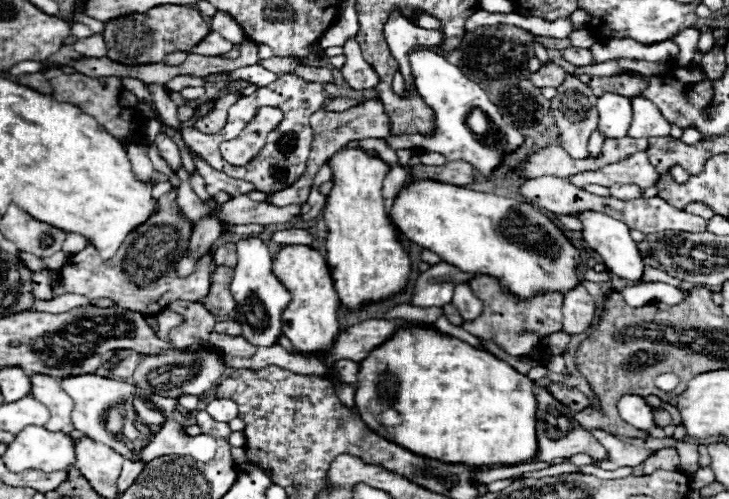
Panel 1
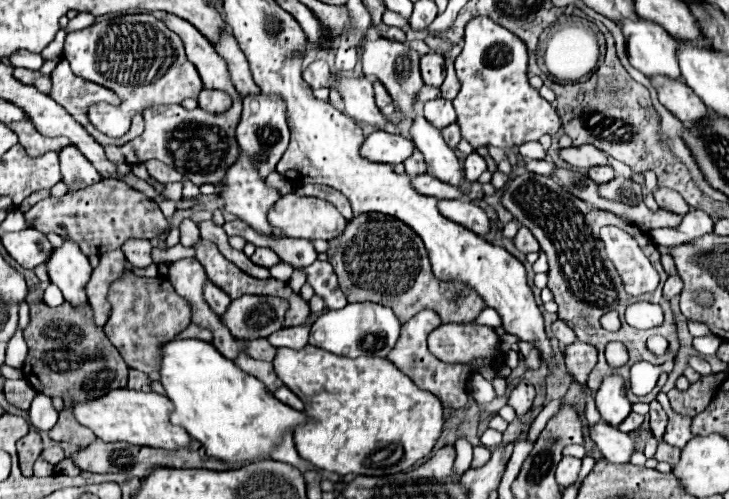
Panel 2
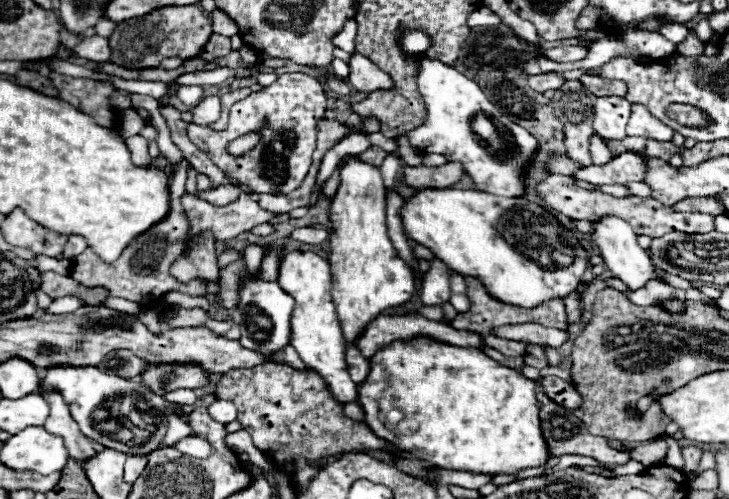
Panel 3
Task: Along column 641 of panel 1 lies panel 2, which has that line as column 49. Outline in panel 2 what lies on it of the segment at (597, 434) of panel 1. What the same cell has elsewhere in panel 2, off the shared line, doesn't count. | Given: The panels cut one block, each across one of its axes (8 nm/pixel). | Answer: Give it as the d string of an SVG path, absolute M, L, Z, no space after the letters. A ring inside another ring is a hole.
M60 446L46 448L46 450L42 450L42 458L44 458L44 462L48 462L48 464L56 466L60 460L64 460L64 450L62 450Z

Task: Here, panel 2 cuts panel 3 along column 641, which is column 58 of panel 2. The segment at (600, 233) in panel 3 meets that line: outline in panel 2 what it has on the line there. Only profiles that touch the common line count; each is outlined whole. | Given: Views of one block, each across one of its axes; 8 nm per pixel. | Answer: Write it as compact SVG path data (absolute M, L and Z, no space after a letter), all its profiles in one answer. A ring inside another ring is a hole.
M72 240L62 242L60 248L54 248L48 262L46 272L52 284L56 284L68 302L86 304L84 286L90 280L92 266L88 264L88 256L82 254L78 244Z

